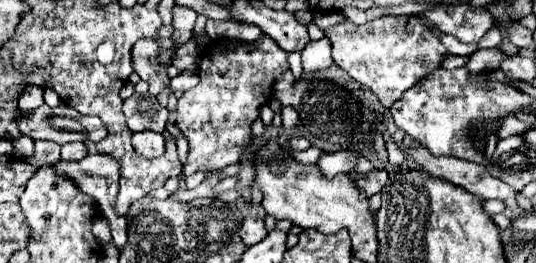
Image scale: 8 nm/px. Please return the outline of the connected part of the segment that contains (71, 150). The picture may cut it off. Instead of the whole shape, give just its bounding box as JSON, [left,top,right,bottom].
[61,143,89,161]

